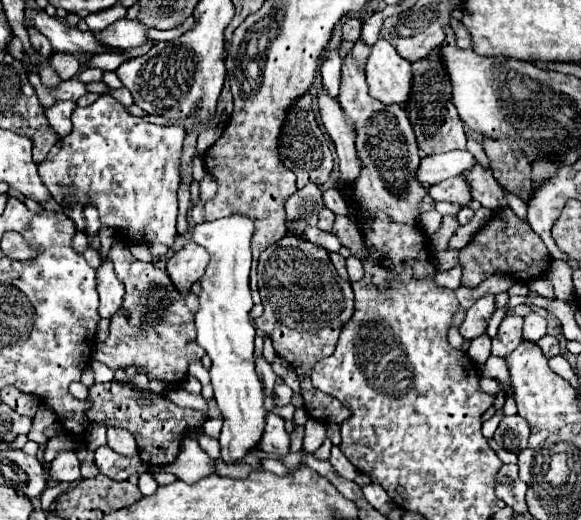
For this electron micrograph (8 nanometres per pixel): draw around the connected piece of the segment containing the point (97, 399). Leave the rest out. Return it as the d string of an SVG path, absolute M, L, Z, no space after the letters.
M96 383L90 387L88 399L92 407L86 411L88 421L100 423L106 427L122 427L128 429L136 443L140 459L146 465L168 465L178 457L180 441L184 437L184 431L200 427L204 423L204 415L192 409L180 409L170 399L158 393L150 391L138 391L130 385L122 383Z

